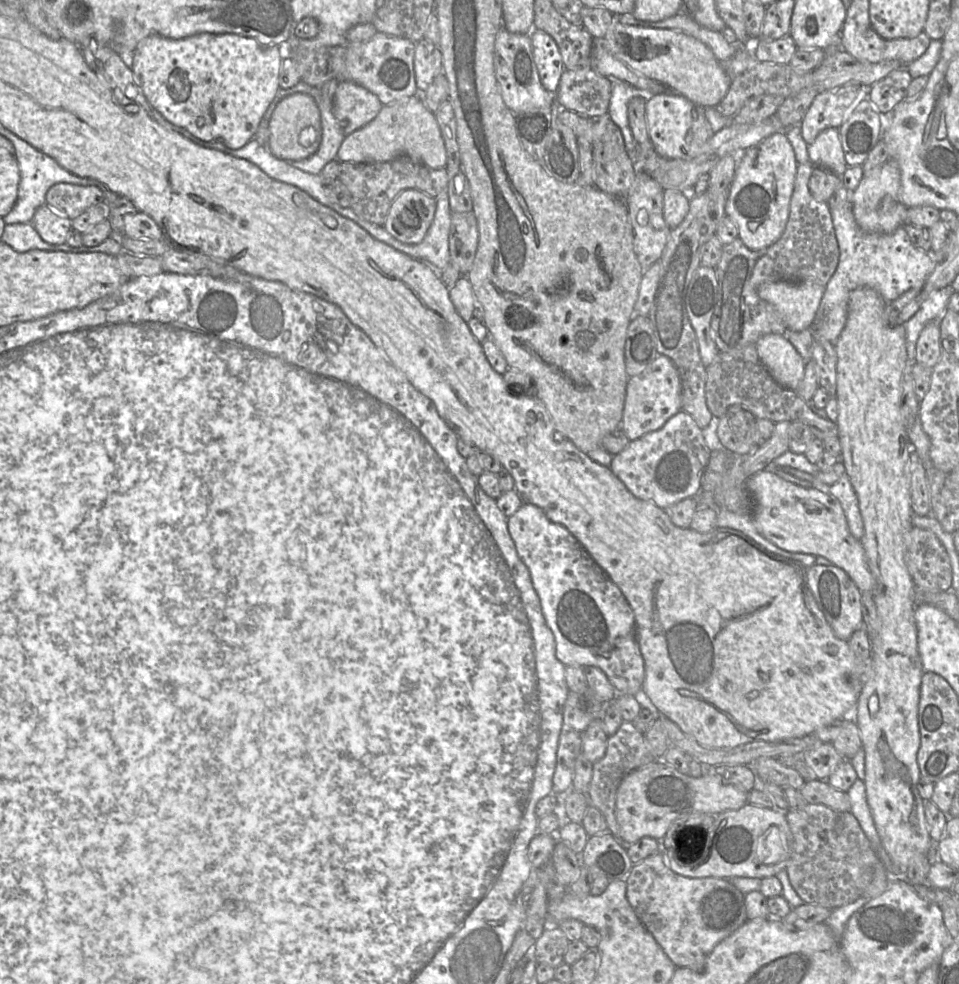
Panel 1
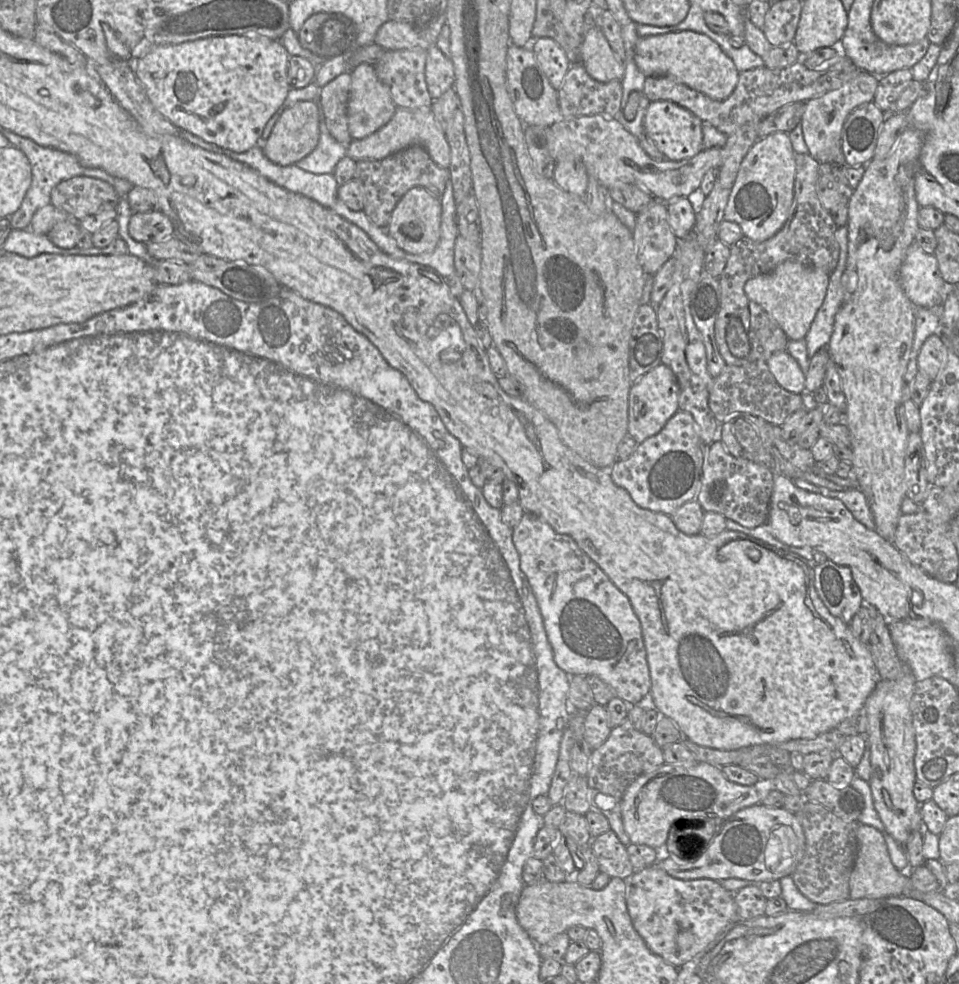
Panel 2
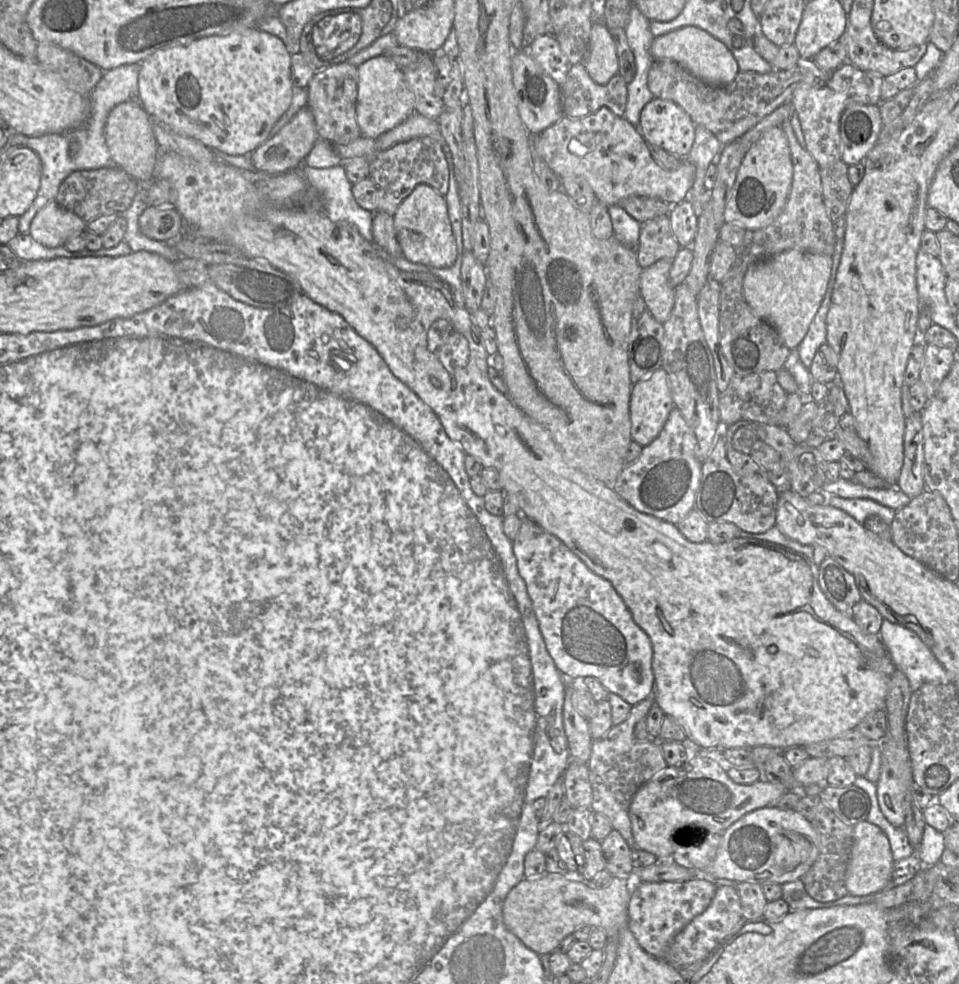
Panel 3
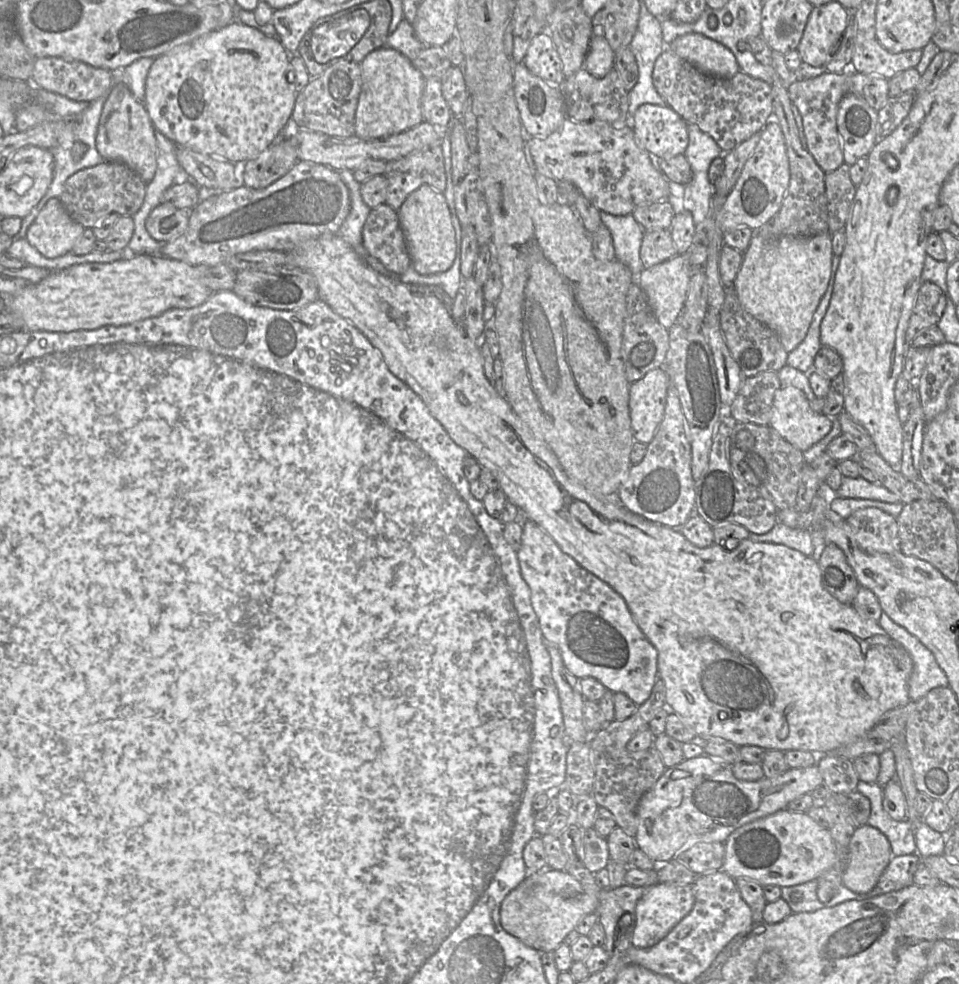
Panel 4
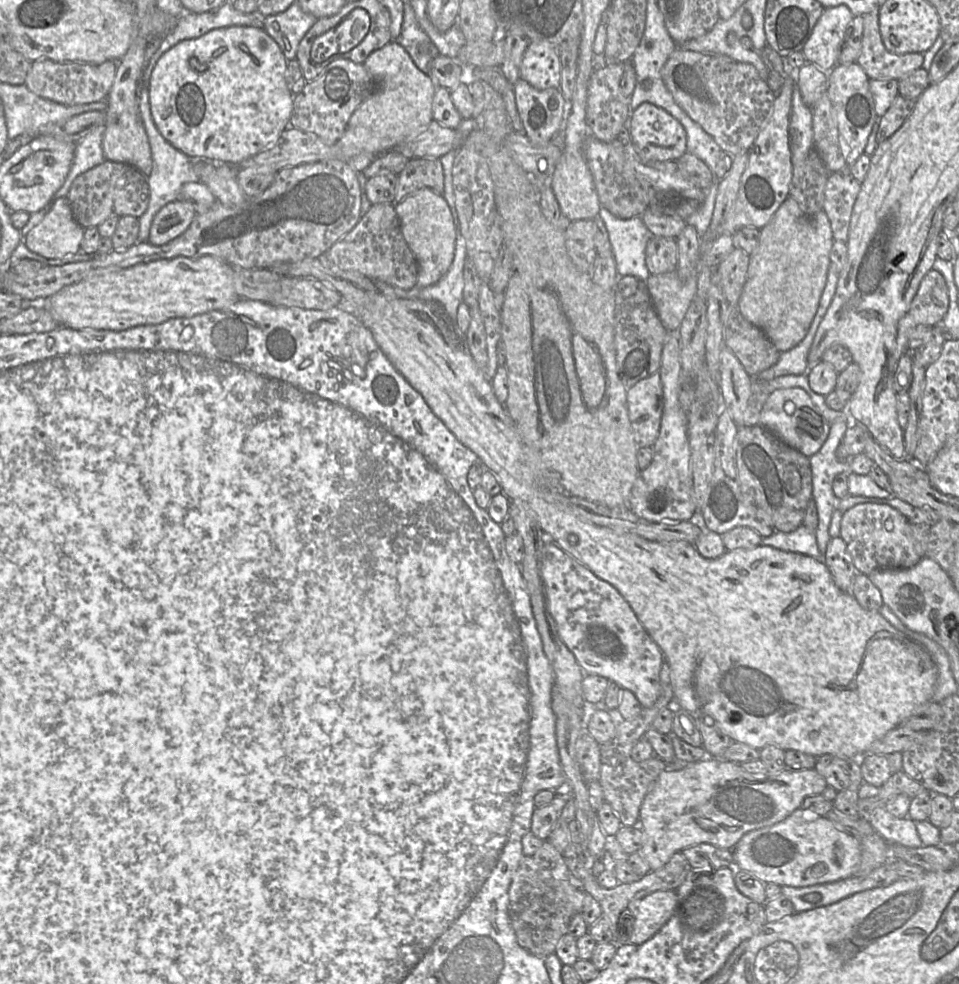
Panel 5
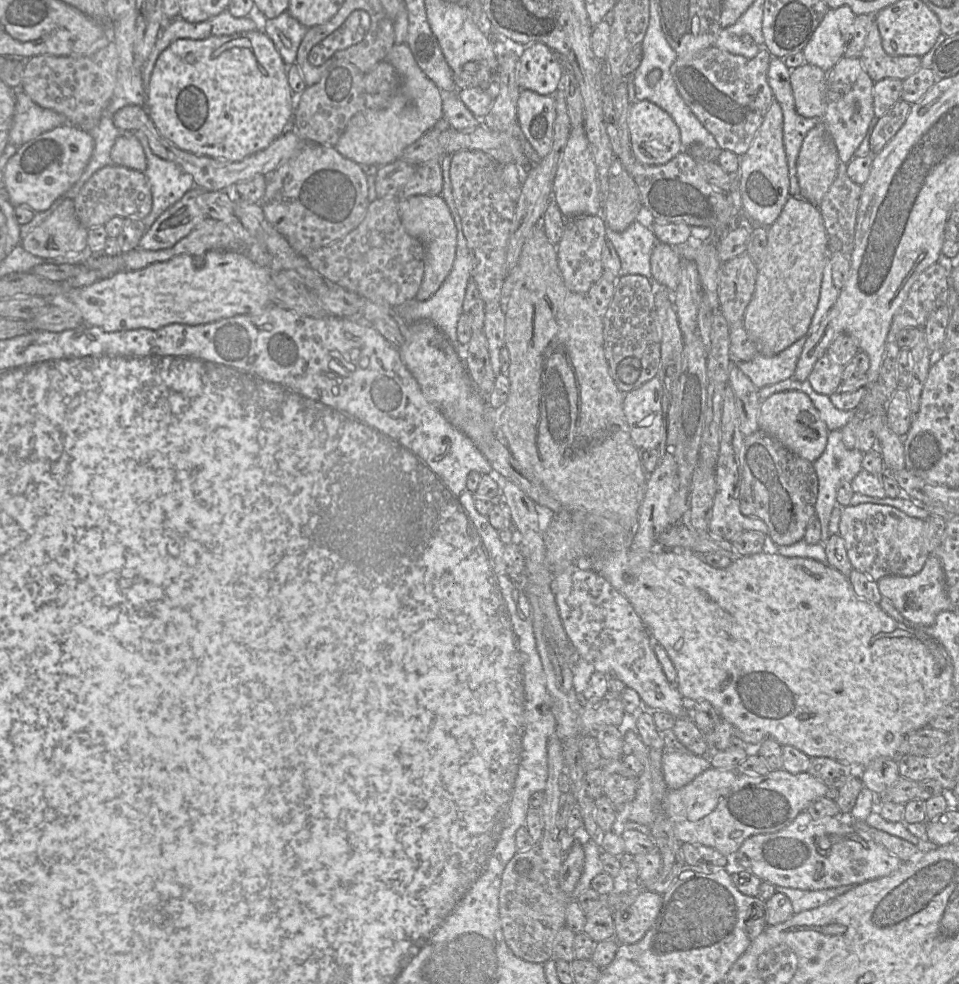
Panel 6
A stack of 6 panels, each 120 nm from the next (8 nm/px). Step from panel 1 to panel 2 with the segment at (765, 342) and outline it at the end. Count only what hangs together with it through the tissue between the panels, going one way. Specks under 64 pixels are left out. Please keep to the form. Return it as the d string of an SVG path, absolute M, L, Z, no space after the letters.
M787 350L772 355L766 364L782 388L795 394L801 394L804 391L806 375Z

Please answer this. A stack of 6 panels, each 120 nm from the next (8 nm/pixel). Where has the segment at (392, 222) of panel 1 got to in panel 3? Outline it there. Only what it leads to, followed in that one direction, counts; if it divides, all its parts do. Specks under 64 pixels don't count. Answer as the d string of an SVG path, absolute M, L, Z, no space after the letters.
M418 184L398 206L394 216L394 229L403 256L413 263L436 268L454 264L457 244L447 212L445 196L427 184Z

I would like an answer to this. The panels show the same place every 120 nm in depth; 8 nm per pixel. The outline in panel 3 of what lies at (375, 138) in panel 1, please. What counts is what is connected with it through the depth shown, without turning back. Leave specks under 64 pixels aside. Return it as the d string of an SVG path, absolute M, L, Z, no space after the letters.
M412 113L396 127L378 136L375 139L376 149L383 151L398 143L422 136L439 137L439 124L435 119Z

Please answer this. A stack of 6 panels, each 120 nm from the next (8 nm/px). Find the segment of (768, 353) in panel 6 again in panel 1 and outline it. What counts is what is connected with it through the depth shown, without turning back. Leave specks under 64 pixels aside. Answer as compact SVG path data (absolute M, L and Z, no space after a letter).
M765 282L758 287L761 299L773 304L787 329L809 329L824 295L825 286L813 282Z

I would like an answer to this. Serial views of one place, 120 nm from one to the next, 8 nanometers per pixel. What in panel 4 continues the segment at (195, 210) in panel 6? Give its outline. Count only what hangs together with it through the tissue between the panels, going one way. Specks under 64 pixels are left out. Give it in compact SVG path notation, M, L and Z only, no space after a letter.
M170 202L156 206L146 219L149 235L165 244L185 233L189 225L189 211L180 210Z

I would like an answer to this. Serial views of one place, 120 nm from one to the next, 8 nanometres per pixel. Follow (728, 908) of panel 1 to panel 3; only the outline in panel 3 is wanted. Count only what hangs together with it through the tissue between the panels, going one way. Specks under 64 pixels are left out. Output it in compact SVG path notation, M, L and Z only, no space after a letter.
M714 880L633 882L628 904L628 926L646 953L667 961L667 953L676 935L711 903L717 889Z

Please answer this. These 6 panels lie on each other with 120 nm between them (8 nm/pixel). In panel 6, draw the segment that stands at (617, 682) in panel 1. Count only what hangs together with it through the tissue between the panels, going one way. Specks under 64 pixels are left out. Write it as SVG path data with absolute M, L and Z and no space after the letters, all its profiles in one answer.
M572 565L553 576L552 591L566 634L583 661L590 663L596 672L614 676L627 688L636 691L645 709L666 711L675 718L687 715L684 709L684 697L675 685L668 682L653 649L655 642L642 620L630 602L604 577L590 566Z

